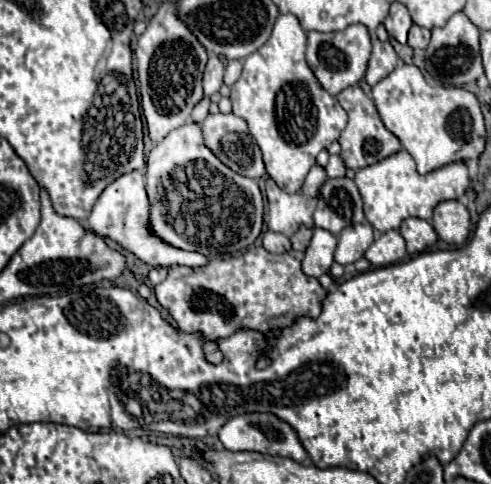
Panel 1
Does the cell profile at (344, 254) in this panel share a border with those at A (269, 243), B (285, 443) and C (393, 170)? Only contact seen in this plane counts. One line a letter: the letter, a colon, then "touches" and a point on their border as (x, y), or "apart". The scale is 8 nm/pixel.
A: apart
B: apart
C: touches (372, 226)

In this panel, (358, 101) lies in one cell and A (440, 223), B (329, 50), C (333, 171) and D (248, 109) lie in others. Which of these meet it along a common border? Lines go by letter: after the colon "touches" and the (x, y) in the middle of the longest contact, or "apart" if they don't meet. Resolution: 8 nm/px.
A: apart
B: touches (347, 87)
C: touches (343, 161)
D: touches (344, 112)

